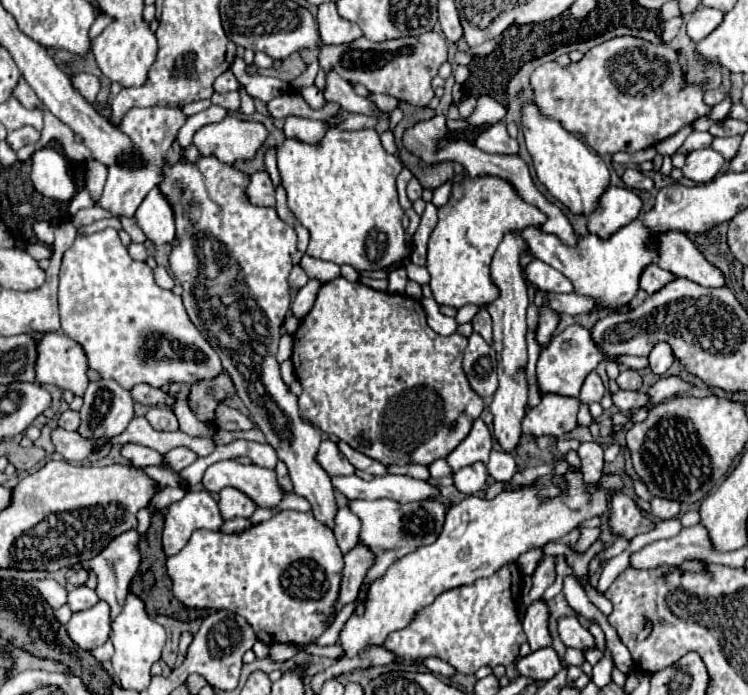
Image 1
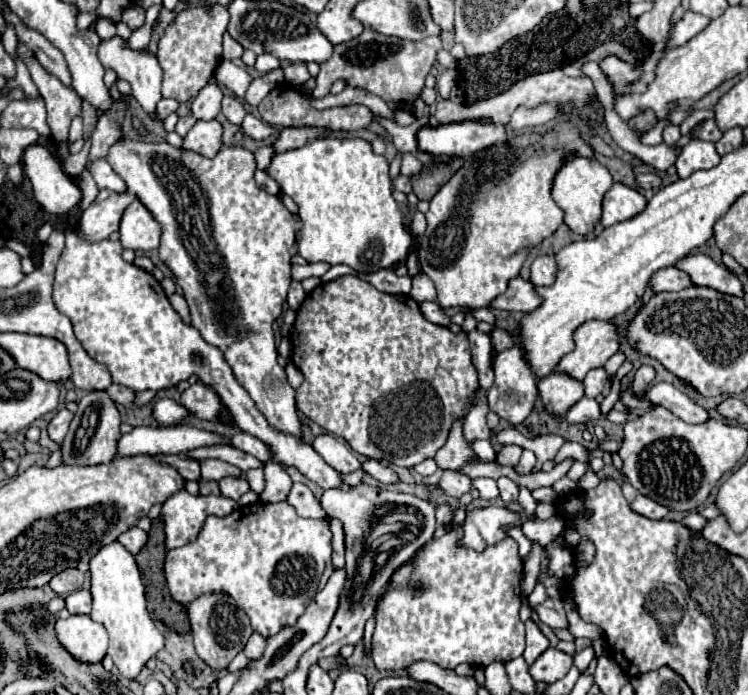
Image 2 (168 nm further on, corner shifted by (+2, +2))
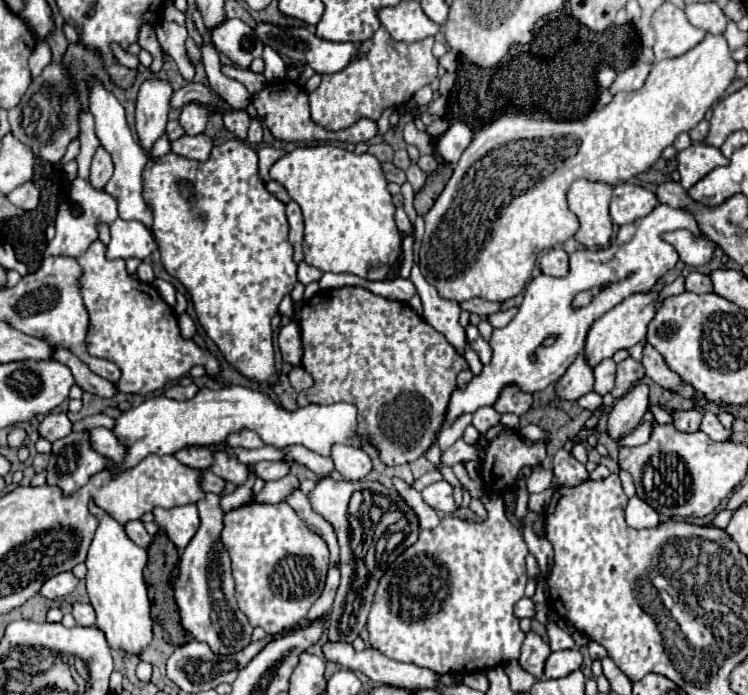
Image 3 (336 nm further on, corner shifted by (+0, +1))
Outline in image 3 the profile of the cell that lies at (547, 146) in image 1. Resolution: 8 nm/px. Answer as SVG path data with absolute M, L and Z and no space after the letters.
M579 179L567 193L569 209L581 223L575 239L587 249L605 247L613 235L613 221L609 217L611 191L609 185Z

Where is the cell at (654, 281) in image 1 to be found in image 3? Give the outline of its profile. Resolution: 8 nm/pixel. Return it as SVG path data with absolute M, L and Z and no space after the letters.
M689 273L687 281L685 281L685 289L687 291L695 291L695 293L711 293L713 285L711 285L711 277L703 275L703 273Z

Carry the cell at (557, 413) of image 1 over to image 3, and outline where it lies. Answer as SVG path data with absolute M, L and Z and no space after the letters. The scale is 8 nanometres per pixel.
M579 355L565 371L565 375L557 381L557 395L561 399L575 401L585 393L593 391L593 383L595 383L593 367L587 363L585 355Z

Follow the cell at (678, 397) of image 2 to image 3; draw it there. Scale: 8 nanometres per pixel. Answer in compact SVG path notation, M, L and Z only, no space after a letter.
M705 413L703 415L701 431L707 433L713 441L729 441L731 439L731 429L725 429L713 413Z

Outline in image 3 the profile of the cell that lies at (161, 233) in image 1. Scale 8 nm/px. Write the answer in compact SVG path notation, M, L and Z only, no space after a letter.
M115 219L111 225L111 241L107 243L107 259L145 259L157 243L151 231L139 221Z

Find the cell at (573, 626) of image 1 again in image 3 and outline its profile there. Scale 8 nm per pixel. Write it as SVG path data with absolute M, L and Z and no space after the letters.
M523 597L523 599L519 599L519 601L515 603L513 613L515 613L515 617L519 617L519 619L523 619L523 617L533 617L533 615L535 615L535 603L533 603L529 597Z

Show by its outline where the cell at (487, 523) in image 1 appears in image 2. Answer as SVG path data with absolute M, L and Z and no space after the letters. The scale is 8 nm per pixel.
M485 506L467 510L465 520L459 524L463 536L459 546L483 552L487 546L493 546L505 540L509 528L521 528L521 516L509 506Z

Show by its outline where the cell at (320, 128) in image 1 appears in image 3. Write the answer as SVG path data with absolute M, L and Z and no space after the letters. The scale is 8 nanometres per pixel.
M263 147L263 149L259 149L259 175L261 175L261 179L267 183L271 177L269 177L269 169L271 169L271 165L279 159L279 157L283 157L285 153L283 151L279 151L279 149L273 149L273 147Z

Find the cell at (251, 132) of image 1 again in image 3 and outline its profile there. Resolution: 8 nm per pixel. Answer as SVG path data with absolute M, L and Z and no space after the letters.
M203 133L195 135L195 137L183 135L181 139L177 139L177 141L171 143L171 151L175 155L181 155L185 159L195 159L195 161L207 161L211 149L213 149L213 143Z

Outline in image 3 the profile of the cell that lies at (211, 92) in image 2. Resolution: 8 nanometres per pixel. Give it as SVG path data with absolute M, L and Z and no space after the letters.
M189 103L189 105L183 107L179 123L181 123L181 127L187 135L199 135L199 133L205 131L207 117L209 117L209 109L205 105Z

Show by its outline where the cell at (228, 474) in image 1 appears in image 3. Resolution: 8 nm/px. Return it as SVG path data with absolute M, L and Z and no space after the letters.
M195 445L177 451L175 457L177 457L183 465L193 467L193 469L209 469L211 463L213 463L211 451L209 451L207 447L195 447Z

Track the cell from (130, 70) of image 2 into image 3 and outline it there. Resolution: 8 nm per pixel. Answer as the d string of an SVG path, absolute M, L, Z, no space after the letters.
M157 77L145 81L137 95L137 135L143 151L149 151L153 143L165 133L171 85Z

